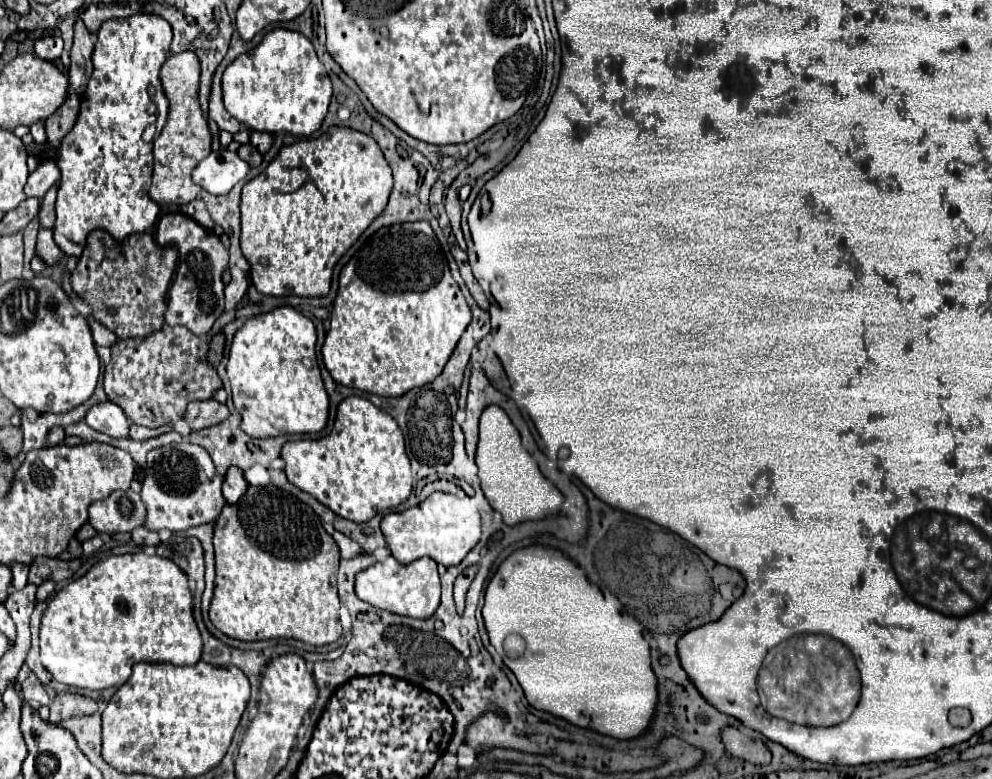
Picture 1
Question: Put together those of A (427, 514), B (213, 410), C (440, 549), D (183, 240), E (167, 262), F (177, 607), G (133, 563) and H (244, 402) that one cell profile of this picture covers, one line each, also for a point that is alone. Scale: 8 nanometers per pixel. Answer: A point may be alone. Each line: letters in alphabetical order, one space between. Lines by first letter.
A C
B
D
E
F G
H

